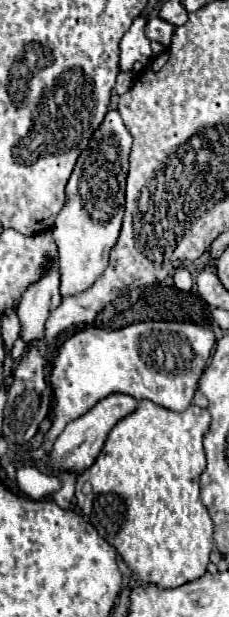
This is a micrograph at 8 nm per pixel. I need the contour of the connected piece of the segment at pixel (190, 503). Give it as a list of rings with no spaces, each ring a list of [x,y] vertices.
[[[141,400],[139,408],[111,430],[95,464],[77,476],[77,504],[89,516],[99,536],[117,548],[133,574],[159,588],[177,588],[199,580],[207,572],[213,522],[199,500],[199,476],[205,470],[203,436],[209,432],[209,424],[211,414],[195,404],[183,412],[173,412],[151,400]]]

